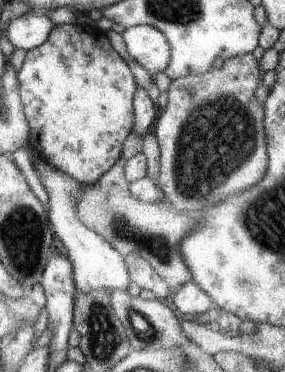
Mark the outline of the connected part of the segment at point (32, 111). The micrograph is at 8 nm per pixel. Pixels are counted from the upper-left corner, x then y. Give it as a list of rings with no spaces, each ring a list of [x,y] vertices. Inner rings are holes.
[[[79,23],[55,25],[43,44],[26,52],[17,78],[30,128],[30,145],[56,169],[76,178],[85,187],[93,185],[117,162],[125,139],[133,132],[134,94],[138,87],[130,66],[113,48],[106,31]]]

